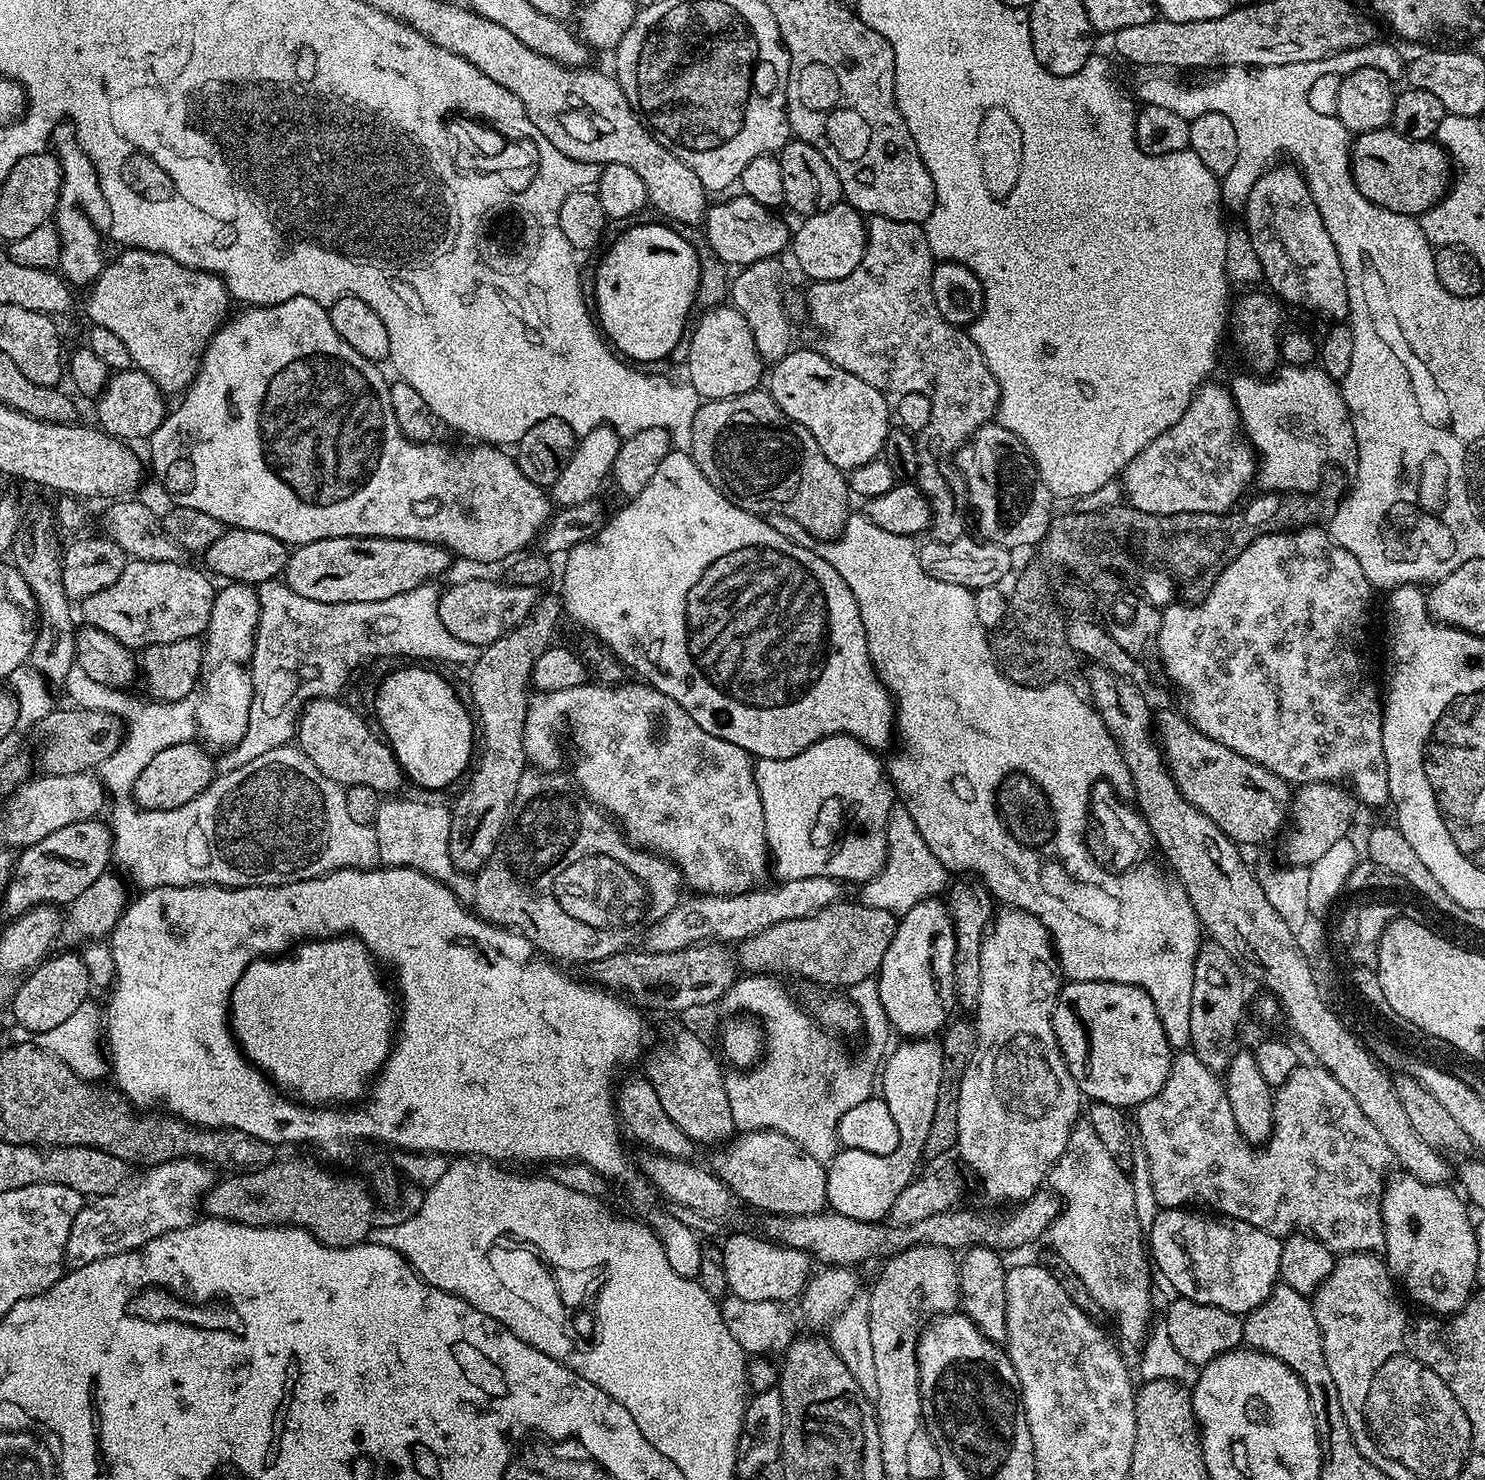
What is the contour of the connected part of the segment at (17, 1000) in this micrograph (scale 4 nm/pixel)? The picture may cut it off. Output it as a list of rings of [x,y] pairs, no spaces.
[[[55,953],[42,960],[24,979],[20,988],[16,988],[10,1001],[11,1015],[20,1016],[26,1026],[34,1030],[46,1030],[58,1022],[68,1019],[69,1015],[84,1004],[92,992],[89,970],[82,962],[79,953]]]

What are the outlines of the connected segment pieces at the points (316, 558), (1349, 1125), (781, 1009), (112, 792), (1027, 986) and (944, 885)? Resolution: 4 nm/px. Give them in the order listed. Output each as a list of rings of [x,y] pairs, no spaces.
[[[339,536],[295,547],[288,558],[284,582],[299,597],[314,602],[382,601],[395,594],[435,581],[454,561],[441,544],[412,539],[380,539],[377,536]]]
[[[1191,1050],[1177,1051],[1172,1057],[1170,1074],[1166,1078],[1162,1090],[1158,1090],[1158,1094],[1154,1094],[1154,1098],[1142,1102],[1134,1112],[1134,1115],[1136,1115],[1134,1128],[1138,1133],[1139,1144],[1146,1150],[1146,1158],[1150,1162],[1150,1182],[1154,1182],[1154,1198],[1158,1198],[1161,1209],[1205,1204],[1208,1207],[1205,1209],[1211,1210],[1221,1217],[1241,1220],[1271,1236],[1287,1238],[1296,1233],[1307,1234],[1313,1240],[1325,1244],[1333,1254],[1347,1254],[1349,1252],[1379,1253],[1384,1246],[1382,1198],[1384,1197],[1384,1185],[1390,1176],[1388,1167],[1393,1167],[1394,1164],[1392,1151],[1386,1146],[1382,1134],[1378,1134],[1378,1130],[1374,1130],[1370,1118],[1366,1118],[1366,1114],[1362,1114],[1358,1102],[1354,1102],[1354,1098],[1350,1098],[1350,1093],[1338,1083],[1338,1078],[1331,1076],[1325,1068],[1311,1067],[1296,1067],[1294,1074],[1290,1074],[1288,1081],[1275,1089],[1276,1101],[1274,1102],[1274,1130],[1272,1136],[1268,1139],[1267,1144],[1255,1148],[1244,1141],[1242,1134],[1238,1134],[1238,1130],[1234,1126],[1234,1114],[1230,1114],[1230,1102],[1224,1093],[1223,1079],[1206,1066],[1202,1066],[1200,1059]]]
[[[740,978],[730,986],[730,990],[726,990],[726,994],[718,1001],[718,1008],[724,1012],[732,1012],[728,1014],[751,1014],[758,1018],[762,1025],[763,1039],[766,1041],[758,1066],[751,1070],[737,1071],[735,1073],[737,1076],[729,1075],[726,1080],[730,1114],[734,1114],[737,1129],[786,1130],[788,1137],[794,1142],[798,1142],[798,1146],[802,1146],[802,1150],[806,1150],[806,1154],[810,1154],[814,1159],[828,1162],[836,1155],[838,1151],[836,1139],[838,1122],[842,1118],[842,1114],[846,1114],[846,1110],[858,1106],[858,1102],[866,1102],[874,1095],[872,1079],[874,1081],[877,1079],[877,1068],[885,1055],[886,1049],[884,1050],[884,1047],[888,1044],[888,1032],[890,1033],[886,1010],[882,1010],[882,998],[878,994],[875,979],[858,982],[853,988],[847,989],[846,996],[856,1003],[857,1010],[860,1011],[862,1036],[868,1039],[868,1045],[864,1048],[864,1056],[858,1057],[857,1060],[847,1060],[843,1050],[832,1041],[835,1039],[809,1013],[807,1016],[792,1001],[792,996],[786,989],[748,988],[744,978]]]
[[[76,665],[70,668],[69,674],[64,679],[64,690],[66,690],[69,700],[75,707],[88,710],[102,710],[103,712],[114,713],[123,718],[125,724],[125,736],[119,744],[118,750],[112,752],[110,758],[106,758],[106,762],[100,764],[98,775],[101,779],[101,784],[104,786],[107,795],[110,797],[108,806],[108,825],[111,831],[116,828],[116,812],[136,812],[136,816],[148,816],[144,809],[137,806],[135,800],[132,799],[132,790],[134,782],[137,781],[137,776],[146,768],[147,763],[151,761],[161,750],[166,750],[167,746],[180,745],[189,743],[197,733],[196,727],[196,709],[187,700],[172,700],[172,701],[153,701],[145,700],[136,696],[128,696],[125,689],[118,689],[110,686],[105,686],[102,682],[97,682],[94,678],[88,677],[86,670]]]
[[[1007,906],[1001,907],[999,911],[995,913],[994,919],[984,937],[984,941],[982,942],[982,978],[980,979],[980,993],[978,994],[978,1006],[974,1009],[974,1023],[976,1025],[976,1049],[974,1049],[972,1057],[969,1058],[969,1064],[965,1068],[965,1073],[962,1074],[961,1080],[961,1088],[958,1090],[958,1100],[957,1100],[957,1140],[955,1145],[955,1151],[960,1151],[960,1156],[962,1159],[968,1163],[967,1171],[980,1179],[980,1188],[984,1191],[984,1196],[988,1200],[993,1200],[996,1204],[1004,1204],[1007,1205],[1009,1202],[1019,1202],[1022,1200],[1029,1200],[1035,1192],[1041,1191],[1042,1185],[1040,1184],[1049,1179],[1050,1173],[1053,1168],[1056,1167],[1056,1163],[1060,1161],[1060,1156],[1067,1150],[1068,1148],[1068,1139],[1070,1138],[1070,1134],[1072,1133],[1072,1129],[1076,1127],[1078,1121],[1082,1116],[1082,1108],[1080,1112],[1080,1103],[1082,1103],[1082,1097],[1080,1094],[1080,1088],[1074,1082],[1074,1078],[1070,1074],[1070,1070],[1068,1069],[1068,1062],[1065,1056],[1065,1053],[1062,1051],[1061,1045],[1058,1043],[1056,1039],[1056,1025],[1054,1023],[1054,1013],[1056,1011],[1056,1005],[1060,998],[1060,989],[1062,987],[1062,973],[1060,970],[1060,962],[1056,959],[1056,954],[1052,946],[1052,937],[1049,936],[1048,931],[1046,930],[1046,926],[1042,926],[1042,922],[1038,922],[1038,918],[1034,918],[1028,912],[1022,911],[1020,908],[1009,908]]]
[[[893,803],[884,829],[888,843],[888,857],[884,860],[884,868],[873,880],[865,880],[859,885],[859,903],[874,906],[874,910],[903,914],[918,906],[918,902],[939,897],[949,887],[950,873],[938,858],[934,858],[922,834],[918,834],[918,826],[914,826],[910,810],[906,810],[904,804]]]

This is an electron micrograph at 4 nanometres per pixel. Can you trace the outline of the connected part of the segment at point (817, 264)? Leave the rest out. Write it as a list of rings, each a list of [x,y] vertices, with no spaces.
[[[847,202],[830,206],[830,210],[822,210],[822,214],[814,214],[803,221],[800,229],[795,229],[790,240],[790,253],[796,264],[809,277],[809,281],[841,280],[846,278],[862,262],[862,254],[866,250],[868,229],[865,217],[857,208]]]

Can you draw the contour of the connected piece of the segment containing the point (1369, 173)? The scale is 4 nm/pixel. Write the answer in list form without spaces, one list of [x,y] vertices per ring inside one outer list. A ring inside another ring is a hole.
[[[1390,126],[1379,128],[1373,132],[1359,133],[1350,144],[1350,163],[1352,181],[1358,186],[1362,198],[1374,202],[1380,208],[1398,214],[1406,214],[1413,218],[1429,212],[1438,201],[1444,199],[1450,187],[1450,157],[1445,152],[1444,147],[1437,144],[1435,139],[1411,140],[1410,138],[1402,138]]]

